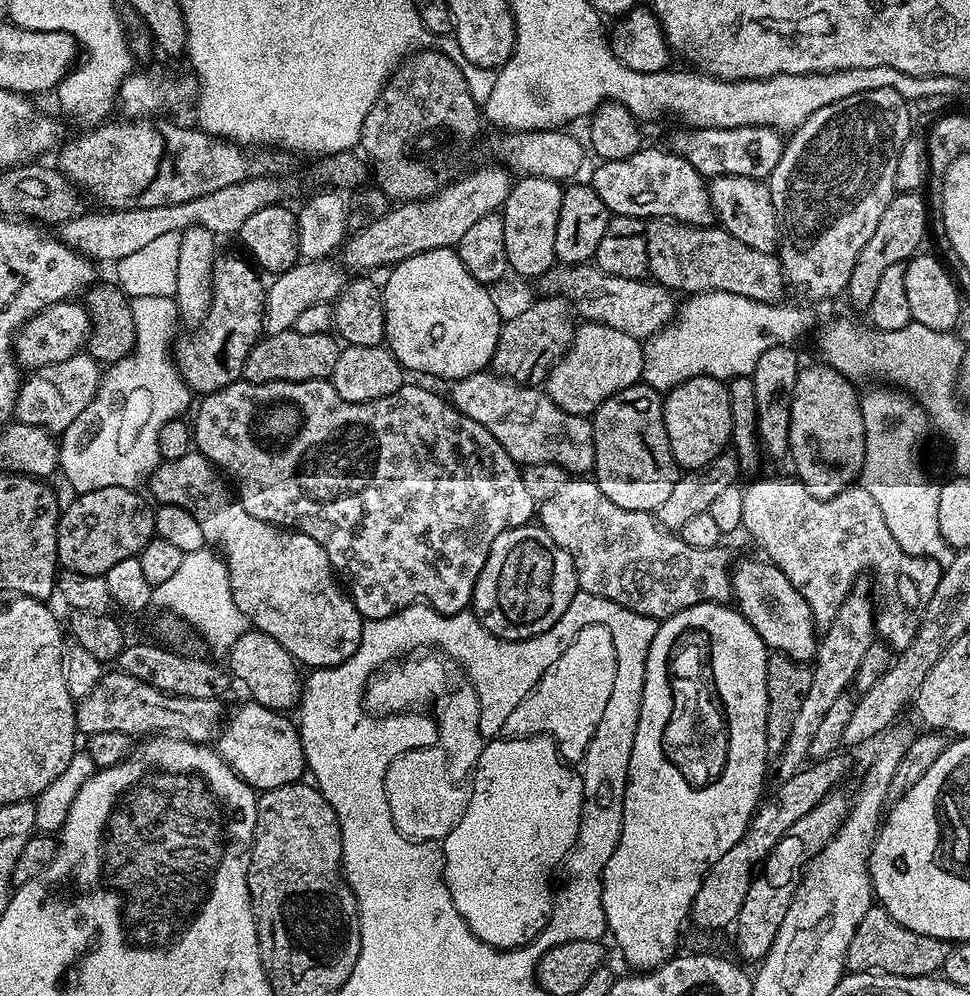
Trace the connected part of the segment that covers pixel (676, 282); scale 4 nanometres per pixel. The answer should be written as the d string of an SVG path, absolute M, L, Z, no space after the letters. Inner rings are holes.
M652 218L646 224L646 250L651 279L673 293L725 292L767 304L785 299L786 281L779 259L771 252L754 250L754 246L738 242L734 234L722 227Z

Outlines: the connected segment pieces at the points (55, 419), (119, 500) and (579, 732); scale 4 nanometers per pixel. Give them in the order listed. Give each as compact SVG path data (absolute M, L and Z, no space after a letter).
M77 354L66 358L66 362L54 362L50 366L35 369L29 375L32 377L29 380L27 377L20 385L20 393L16 396L15 419L21 424L42 426L47 432L53 434L64 433L66 426L70 426L70 422L74 422L74 418L78 418L78 414L82 414L82 410L86 410L86 406L90 406L90 402L96 397L96 392L100 388L101 375L101 365L87 354Z
M102 487L98 491L90 491L79 493L71 502L70 506L68 505L63 509L63 512L60 515L59 526L56 528L56 557L59 565L70 572L76 572L84 576L103 576L110 570L111 566L114 566L115 563L120 562L123 558L132 557L134 555L139 555L141 549L149 543L156 531L156 519L155 519L155 509L150 505L150 507L138 496L139 493L136 493L131 488L126 487Z
M588 624L580 628L558 662L506 718L502 734L509 739L551 736L564 760L571 764L581 763L602 718L602 711L610 700L616 673L617 656L609 628L604 624Z

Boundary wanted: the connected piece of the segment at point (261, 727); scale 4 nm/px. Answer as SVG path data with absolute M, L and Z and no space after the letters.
M255 702L247 703L242 705L232 717L229 715L226 723L219 729L218 739L214 744L216 751L254 790L277 788L278 786L297 783L303 777L300 775L305 775L306 772L304 741L300 738L299 727L293 721L291 724L284 717L287 715L281 714L275 708L267 708Z

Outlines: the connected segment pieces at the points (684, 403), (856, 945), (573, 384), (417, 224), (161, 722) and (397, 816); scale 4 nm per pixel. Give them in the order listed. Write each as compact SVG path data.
M695 376L669 388L663 397L666 434L677 465L684 470L702 470L718 453L729 447L732 438L730 394L725 381L712 376Z
M874 904L858 924L847 950L847 967L851 971L877 971L902 977L922 977L939 973L952 953L951 941L918 934L902 926L888 911Z
M584 322L579 325L572 339L572 345L568 347L564 357L556 361L556 365L548 371L546 377L546 391L548 397L559 408L566 410L575 416L591 417L606 398L610 398L616 392L626 390L631 384L641 383L644 375L644 350L641 341L635 340L630 334L622 330L614 330L614 326Z
M491 163L453 184L452 181L445 183L432 196L401 203L378 218L378 222L366 226L366 230L351 233L342 245L345 258L357 268L357 273L364 274L372 270L368 268L387 269L399 260L422 254L426 250L459 245L462 234L466 234L466 230L470 230L470 226L474 226L482 214L503 209L512 189L514 180L509 169L499 163Z
M108 670L98 686L94 686L94 690L76 704L76 726L85 737L117 733L148 738L153 734L163 734L169 738L208 742L217 735L225 715L220 703L219 699L171 696L169 692L158 690L130 674Z
M438 746L409 750L397 756L386 770L384 797L390 804L394 826L407 840L448 836L466 810L469 791L469 785L454 771L450 754Z

